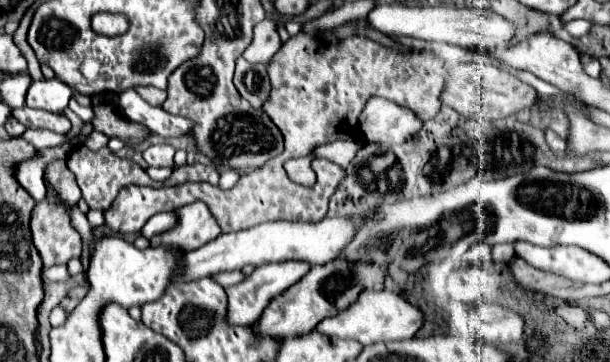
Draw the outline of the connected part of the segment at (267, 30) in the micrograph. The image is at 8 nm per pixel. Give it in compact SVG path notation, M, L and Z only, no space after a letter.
M265 18L255 26L255 36L251 46L243 52L243 58L249 62L261 62L267 64L271 56L281 48L281 38L277 34L277 26L273 20Z

